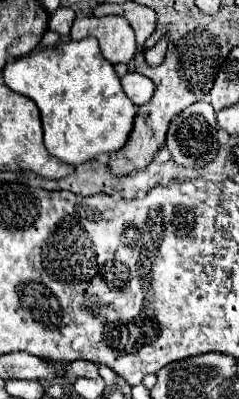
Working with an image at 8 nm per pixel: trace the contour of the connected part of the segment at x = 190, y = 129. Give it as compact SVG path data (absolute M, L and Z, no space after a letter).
M199 101L175 115L171 121L171 127L167 131L165 147L171 151L171 157L183 165L183 167L203 167L205 163L213 161L217 155L217 123L215 123L215 111L211 103Z

